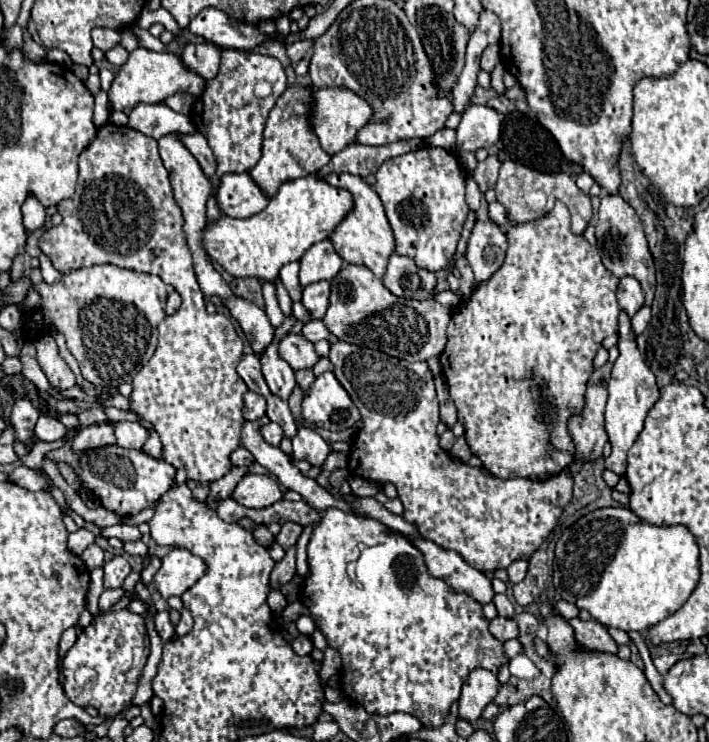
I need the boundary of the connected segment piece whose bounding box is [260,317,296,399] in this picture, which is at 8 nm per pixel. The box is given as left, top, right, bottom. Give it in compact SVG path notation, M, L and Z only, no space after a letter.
M286 317L286 321L274 331L274 339L272 339L270 347L266 347L266 351L260 355L262 375L264 375L270 391L282 399L288 399L288 395L292 393L292 389L296 385L296 379L294 379L292 367L284 359L280 359L278 343L284 335L288 335L288 331L292 329L294 323L296 323L294 317Z

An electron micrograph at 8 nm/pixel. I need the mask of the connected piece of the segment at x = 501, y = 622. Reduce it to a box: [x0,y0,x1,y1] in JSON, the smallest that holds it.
[490,617,518,641]

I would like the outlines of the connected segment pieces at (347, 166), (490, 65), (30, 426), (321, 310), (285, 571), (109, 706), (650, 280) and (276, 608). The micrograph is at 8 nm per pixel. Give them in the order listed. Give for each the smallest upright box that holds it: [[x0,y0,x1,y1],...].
[[332,139,424,177],[480,45,500,71],[10,399,38,449],[302,281,330,319],[270,547,296,589],[62,609,148,717],[596,193,656,307],[268,591,286,613]]

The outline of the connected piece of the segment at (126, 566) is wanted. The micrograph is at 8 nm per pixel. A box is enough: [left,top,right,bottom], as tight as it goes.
[104,555,130,589]

